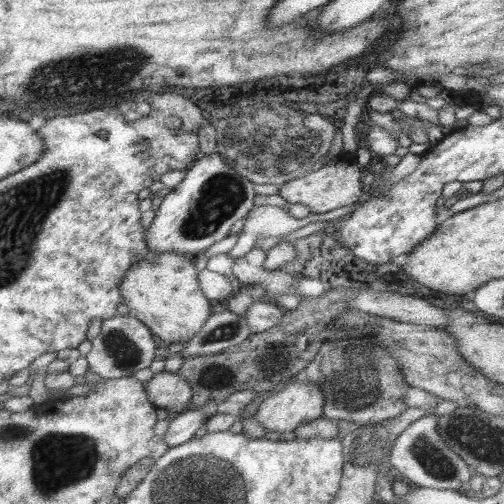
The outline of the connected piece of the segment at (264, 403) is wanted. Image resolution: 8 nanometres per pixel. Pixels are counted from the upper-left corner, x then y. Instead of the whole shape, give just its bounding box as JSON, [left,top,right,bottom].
[251,381,323,432]

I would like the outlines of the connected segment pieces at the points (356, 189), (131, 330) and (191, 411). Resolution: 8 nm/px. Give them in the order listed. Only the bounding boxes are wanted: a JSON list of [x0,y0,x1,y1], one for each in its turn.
[[277,141,366,214],[86,313,160,378],[162,407,208,447]]

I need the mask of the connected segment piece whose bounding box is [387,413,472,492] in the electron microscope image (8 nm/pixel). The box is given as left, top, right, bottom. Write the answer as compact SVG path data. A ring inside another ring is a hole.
M431 413L408 424L407 428L397 435L387 461L390 466L398 470L400 479L410 486L464 492L461 484L469 482L472 475L469 474L465 461L457 456L441 438L438 433L437 419L437 416Z

